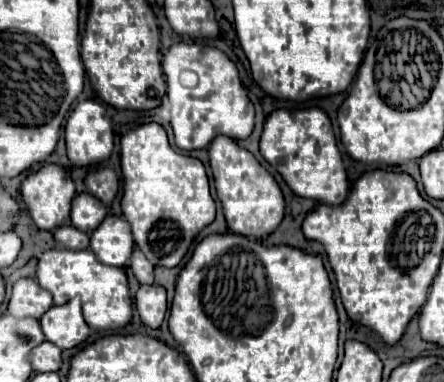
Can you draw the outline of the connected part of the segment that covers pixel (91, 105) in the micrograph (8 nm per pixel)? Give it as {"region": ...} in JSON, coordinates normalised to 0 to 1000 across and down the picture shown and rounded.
{"region":[[[214,262],[178,267],[151,309],[146,366],[164,435],[241,419],[255,393],[255,330],[236,277]]]}

